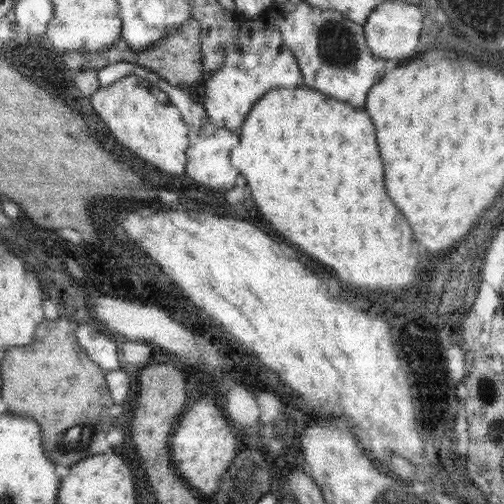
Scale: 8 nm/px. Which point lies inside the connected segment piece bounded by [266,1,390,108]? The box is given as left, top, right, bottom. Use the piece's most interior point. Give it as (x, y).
(333, 56)

